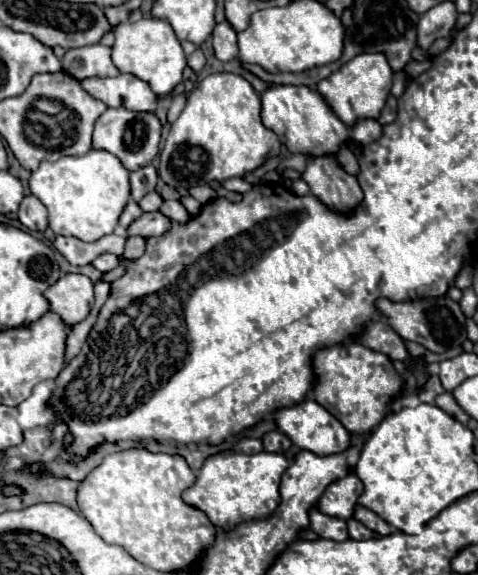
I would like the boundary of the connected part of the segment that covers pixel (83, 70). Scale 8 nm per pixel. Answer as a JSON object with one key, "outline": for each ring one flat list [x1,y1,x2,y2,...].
{"outline":[[88,45,78,49,68,49,62,59,64,71,68,71,74,79,82,81,88,77,116,77,120,71,112,63,110,47,106,45]]}

